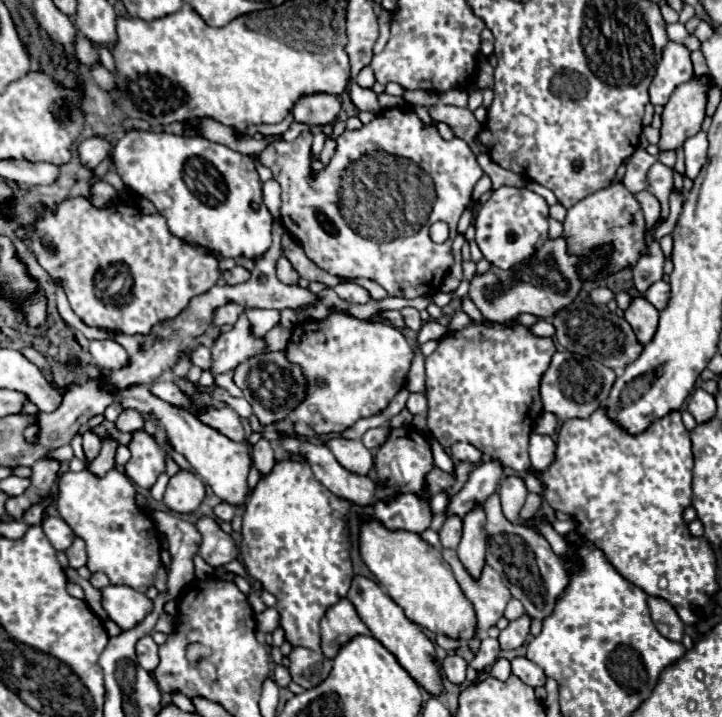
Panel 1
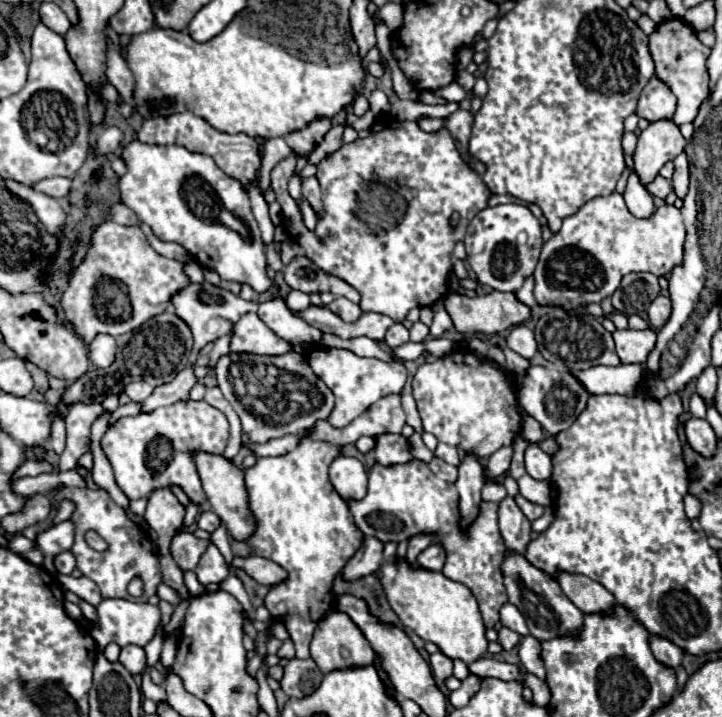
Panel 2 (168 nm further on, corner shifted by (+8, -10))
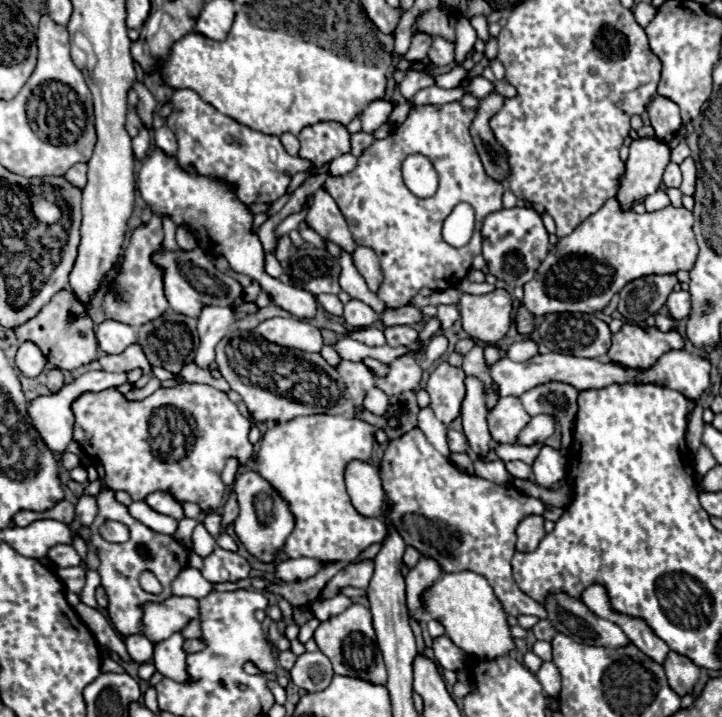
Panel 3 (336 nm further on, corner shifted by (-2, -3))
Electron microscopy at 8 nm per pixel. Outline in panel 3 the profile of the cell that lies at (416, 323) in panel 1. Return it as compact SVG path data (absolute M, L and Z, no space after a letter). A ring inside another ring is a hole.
M390 326L384 330L386 336L386 344L396 348L396 346L410 346L416 342L418 332L412 326Z

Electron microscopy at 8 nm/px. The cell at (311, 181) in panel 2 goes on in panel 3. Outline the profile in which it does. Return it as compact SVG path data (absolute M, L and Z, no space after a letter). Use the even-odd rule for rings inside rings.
M320 188L314 194L314 204L310 206L304 222L308 224L308 228L316 230L320 236L340 246L344 252L352 254L356 250L356 242L352 240L352 234L346 226L342 212L338 210L336 202L324 188Z

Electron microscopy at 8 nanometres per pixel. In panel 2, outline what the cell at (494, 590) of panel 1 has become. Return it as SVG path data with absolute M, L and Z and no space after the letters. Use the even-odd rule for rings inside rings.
M410 461L408 465L394 465L382 467L376 463L370 471L368 479L368 493L364 499L350 499L348 509L352 521L364 535L372 535L382 539L384 543L402 539L410 539L416 533L428 531L436 533L436 539L446 549L446 563L442 573L466 585L480 607L484 627L492 629L498 623L498 611L508 601L506 589L502 585L502 571L500 561L504 557L506 545L498 531L498 503L480 503L478 519L468 527L464 533L458 527L458 491L452 483L438 479L424 461Z

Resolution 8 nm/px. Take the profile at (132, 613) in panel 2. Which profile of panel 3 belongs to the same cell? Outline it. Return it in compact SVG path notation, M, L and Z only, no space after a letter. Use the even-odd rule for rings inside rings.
M170 596L162 604L144 606L144 634L150 642L166 640L174 632L182 632L190 620L198 618L198 600L186 596Z

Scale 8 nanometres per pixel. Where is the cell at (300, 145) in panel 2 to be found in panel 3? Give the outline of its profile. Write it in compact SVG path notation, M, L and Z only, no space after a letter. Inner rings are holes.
M320 122L298 134L298 156L312 162L312 170L322 168L334 158L350 152L350 132L338 122Z

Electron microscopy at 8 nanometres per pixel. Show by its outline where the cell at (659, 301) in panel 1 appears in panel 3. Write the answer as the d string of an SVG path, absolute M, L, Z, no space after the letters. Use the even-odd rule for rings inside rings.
M684 290L672 292L672 294L668 296L668 302L666 302L670 316L676 318L676 320L688 318L688 312L692 312L692 304L690 304L690 302L692 302L692 300L688 300L688 292L684 292Z

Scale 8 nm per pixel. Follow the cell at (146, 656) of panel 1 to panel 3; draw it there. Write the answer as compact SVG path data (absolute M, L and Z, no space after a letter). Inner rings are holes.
M144 634L128 636L128 638L124 638L124 644L126 644L128 654L130 654L130 658L132 658L134 662L144 664L144 662L150 662L150 660L152 660L154 646L152 646L152 642L150 642Z

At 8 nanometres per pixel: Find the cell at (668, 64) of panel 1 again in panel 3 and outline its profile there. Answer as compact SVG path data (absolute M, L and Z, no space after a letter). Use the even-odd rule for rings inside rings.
M654 96L654 100L648 106L648 116L650 116L650 124L656 132L656 140L670 144L682 126L678 104L674 104L668 98Z

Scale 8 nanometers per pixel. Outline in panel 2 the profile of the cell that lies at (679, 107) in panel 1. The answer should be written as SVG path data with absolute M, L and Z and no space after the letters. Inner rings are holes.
M660 119L658 123L650 123L638 137L638 145L636 145L636 153L634 153L634 171L640 175L640 181L646 185L650 183L658 171L662 169L664 163L672 161L674 157L678 157L686 147L686 139L682 137L678 125L672 119Z

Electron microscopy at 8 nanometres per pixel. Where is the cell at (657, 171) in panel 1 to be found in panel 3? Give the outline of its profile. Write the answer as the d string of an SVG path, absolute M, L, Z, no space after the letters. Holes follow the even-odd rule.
M670 162L664 170L664 186L666 188L680 188L680 182L682 182L682 172L680 172L678 164Z

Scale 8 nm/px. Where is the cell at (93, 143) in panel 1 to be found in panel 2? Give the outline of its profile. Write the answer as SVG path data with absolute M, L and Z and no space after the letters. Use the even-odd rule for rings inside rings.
M108 127L102 131L102 135L96 139L94 151L96 155L110 155L116 153L120 149L120 141L122 141L122 131L118 127Z

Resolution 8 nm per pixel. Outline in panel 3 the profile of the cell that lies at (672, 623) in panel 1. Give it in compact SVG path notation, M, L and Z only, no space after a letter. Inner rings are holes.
M670 652L666 658L666 664L664 664L664 670L668 676L670 688L678 696L694 692L694 684L698 682L700 668L692 660L688 660L686 656L680 656L676 652Z

